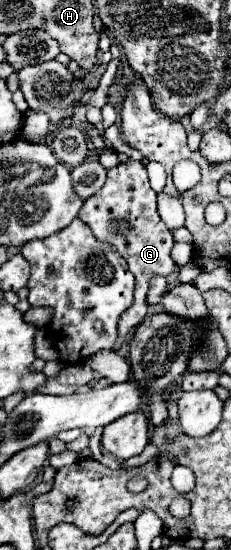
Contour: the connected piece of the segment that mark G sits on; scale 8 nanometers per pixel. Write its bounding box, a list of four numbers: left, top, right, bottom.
[78,160,180,348]

